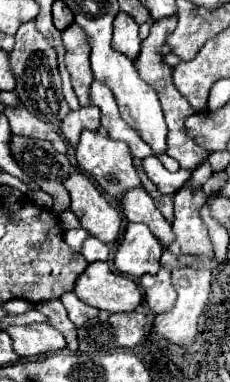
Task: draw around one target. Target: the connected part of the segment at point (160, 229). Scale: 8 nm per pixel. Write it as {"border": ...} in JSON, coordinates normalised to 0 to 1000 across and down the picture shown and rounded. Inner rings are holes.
{"border":[[[617,487],[548,497],[522,524],[522,539],[565,581],[626,581],[670,607],[670,618],[704,634],[704,644],[730,644],[757,628],[748,592],[696,560],[670,524],[635,508]]]}

